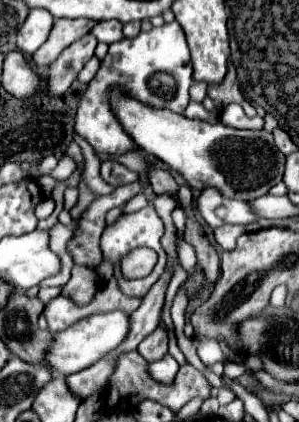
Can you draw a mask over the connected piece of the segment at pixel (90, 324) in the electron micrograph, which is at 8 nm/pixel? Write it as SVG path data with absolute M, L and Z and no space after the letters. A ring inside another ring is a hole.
M124 311L92 315L84 321L78 321L72 329L66 329L64 333L56 335L56 341L52 341L52 349L48 349L48 363L62 375L76 373L84 367L94 365L104 355L108 355L110 351L120 347L126 341L128 331L130 331L130 315Z

